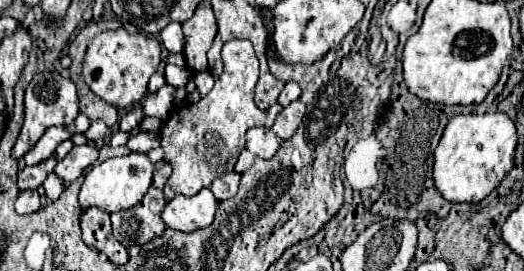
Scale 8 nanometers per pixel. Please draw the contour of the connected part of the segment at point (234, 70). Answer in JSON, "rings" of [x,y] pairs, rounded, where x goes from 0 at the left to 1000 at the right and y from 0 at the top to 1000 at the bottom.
{"rings":[[[437,144],[426,166],[422,210],[426,210],[429,255],[426,255],[426,269],[418,284],[410,284],[406,336],[395,358],[387,358],[380,380],[365,380],[357,395],[334,402],[311,446],[311,469],[307,469],[307,491],[303,491],[307,542],[315,557],[315,594],[330,616],[330,646],[319,661],[319,675],[311,690],[311,712],[315,712],[315,734],[319,742],[326,727],[342,720],[342,712],[345,720],[372,720],[384,690],[399,690],[410,653],[422,653],[429,638],[441,638],[445,616],[448,616],[448,601],[452,601],[456,565],[468,542],[468,491],[471,491],[471,476],[490,469],[490,461],[517,469],[521,446],[525,446],[525,432],[540,402],[536,387],[521,387],[521,395],[498,410],[483,380],[483,328],[487,328],[487,306],[490,306],[490,284],[494,284],[494,225],[487,210],[487,188],[483,188],[479,151],[471,151],[471,144]]]}

